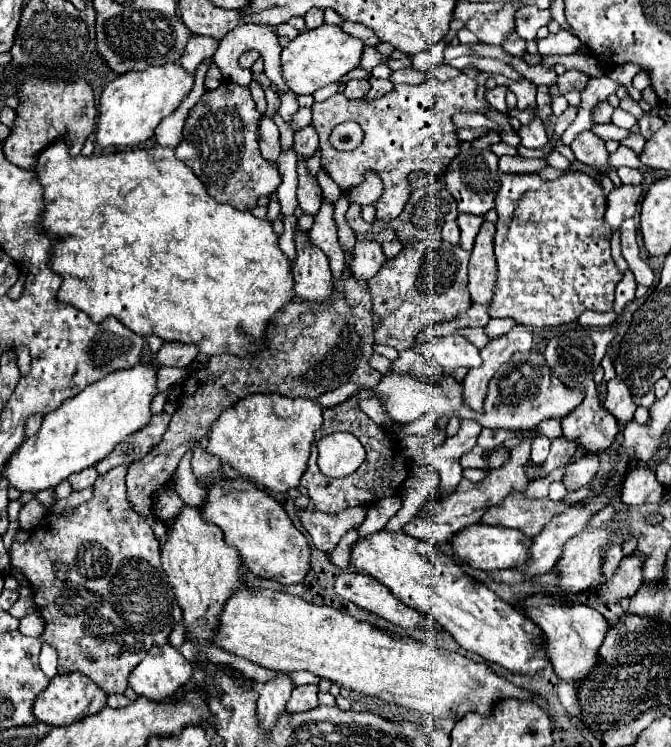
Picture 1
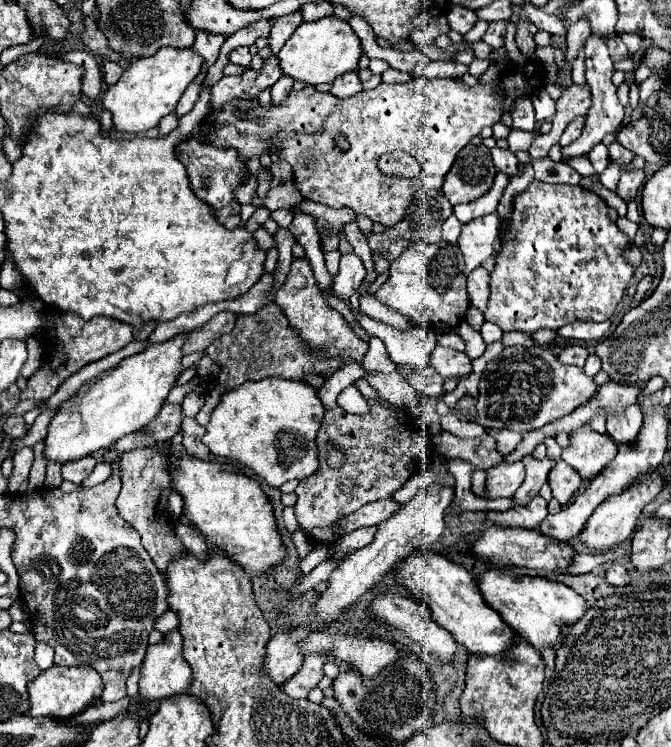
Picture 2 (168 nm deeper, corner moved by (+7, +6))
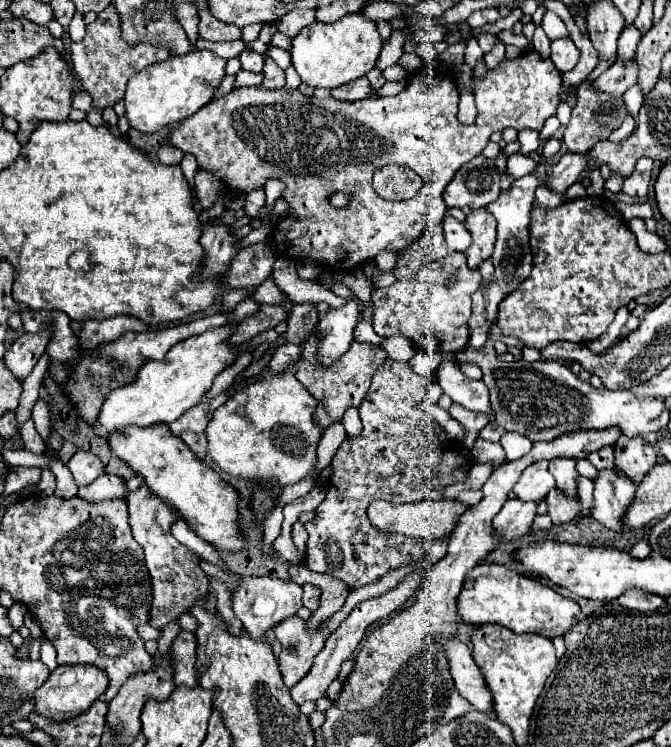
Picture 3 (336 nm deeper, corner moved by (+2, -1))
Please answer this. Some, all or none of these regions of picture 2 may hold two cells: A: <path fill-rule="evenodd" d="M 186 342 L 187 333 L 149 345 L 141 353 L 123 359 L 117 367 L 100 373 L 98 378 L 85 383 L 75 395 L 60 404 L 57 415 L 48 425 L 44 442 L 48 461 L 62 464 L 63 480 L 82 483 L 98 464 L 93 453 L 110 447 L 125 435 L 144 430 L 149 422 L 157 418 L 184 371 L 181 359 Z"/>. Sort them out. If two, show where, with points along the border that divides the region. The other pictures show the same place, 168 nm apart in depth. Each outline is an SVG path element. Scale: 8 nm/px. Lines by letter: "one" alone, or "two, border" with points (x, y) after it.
A: two, border (91, 455), (82, 455), (79, 458), (67, 460), (62, 464)

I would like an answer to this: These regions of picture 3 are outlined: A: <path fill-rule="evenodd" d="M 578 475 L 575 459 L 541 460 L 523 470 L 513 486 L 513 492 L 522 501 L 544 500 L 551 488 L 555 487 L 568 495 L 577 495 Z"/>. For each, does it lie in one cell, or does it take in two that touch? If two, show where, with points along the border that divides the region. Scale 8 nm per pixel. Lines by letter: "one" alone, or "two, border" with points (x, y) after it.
A: two, border (549, 461), (547, 469), (554, 479), (555, 486)

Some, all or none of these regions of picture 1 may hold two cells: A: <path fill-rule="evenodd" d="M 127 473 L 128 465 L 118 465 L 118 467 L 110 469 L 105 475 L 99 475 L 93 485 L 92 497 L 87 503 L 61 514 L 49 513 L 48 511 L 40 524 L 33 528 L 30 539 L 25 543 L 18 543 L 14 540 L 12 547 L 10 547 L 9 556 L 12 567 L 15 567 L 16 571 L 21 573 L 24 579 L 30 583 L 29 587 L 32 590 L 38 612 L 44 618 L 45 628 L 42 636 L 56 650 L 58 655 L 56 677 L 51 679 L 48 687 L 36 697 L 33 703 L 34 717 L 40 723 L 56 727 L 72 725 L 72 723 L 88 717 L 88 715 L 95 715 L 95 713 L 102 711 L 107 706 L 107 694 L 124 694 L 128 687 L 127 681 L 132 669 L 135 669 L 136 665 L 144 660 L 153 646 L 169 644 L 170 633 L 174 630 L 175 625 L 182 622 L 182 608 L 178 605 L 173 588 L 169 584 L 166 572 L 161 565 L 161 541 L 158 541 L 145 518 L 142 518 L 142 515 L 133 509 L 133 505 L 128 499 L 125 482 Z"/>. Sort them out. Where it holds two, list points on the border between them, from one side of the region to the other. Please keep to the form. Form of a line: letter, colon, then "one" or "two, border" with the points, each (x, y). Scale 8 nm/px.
A: two, border (57, 674), (72, 671), (81, 672), (91, 678), (106, 694)

